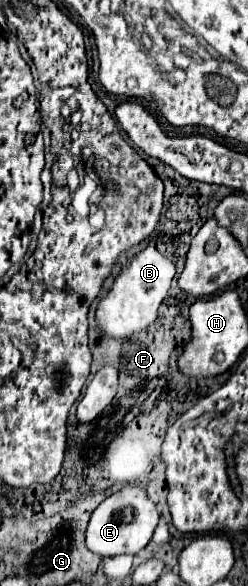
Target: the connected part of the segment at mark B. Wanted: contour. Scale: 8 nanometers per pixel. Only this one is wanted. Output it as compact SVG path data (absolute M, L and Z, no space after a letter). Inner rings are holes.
M147 246L145 250L137 252L131 258L131 262L125 268L121 268L111 290L99 300L95 312L99 328L115 338L127 338L153 324L157 320L157 308L165 298L173 276L175 276L175 264L167 260L155 246Z

